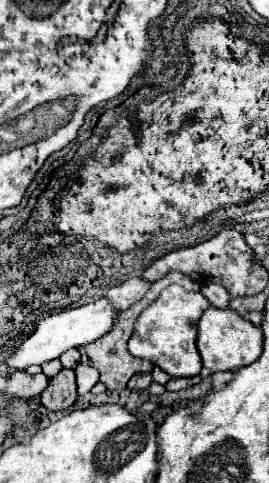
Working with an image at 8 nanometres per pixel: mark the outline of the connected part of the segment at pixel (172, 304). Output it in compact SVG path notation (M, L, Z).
M169 285L167 289L163 289L163 293L157 297L157 301L153 305L149 305L141 313L141 317L137 319L135 331L129 339L129 353L133 357L151 361L153 365L161 367L171 377L195 377L195 375L199 375L203 363L201 363L201 357L199 357L199 351L197 351L197 345L195 345L195 341L197 341L197 321L199 321L199 315L203 315L203 311L209 309L209 307L211 307L211 303L201 291L187 291L179 285Z

